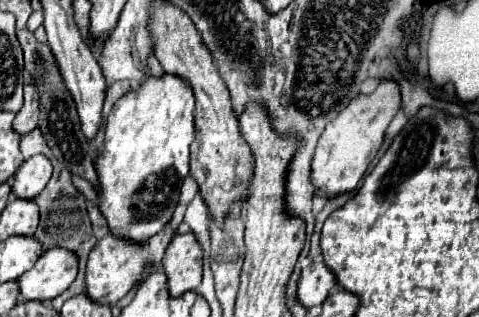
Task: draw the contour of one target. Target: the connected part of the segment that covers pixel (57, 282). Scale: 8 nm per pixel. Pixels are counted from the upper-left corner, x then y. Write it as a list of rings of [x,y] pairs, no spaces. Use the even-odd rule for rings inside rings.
[[[66,248],[46,250],[36,266],[24,272],[20,280],[20,294],[28,300],[52,300],[60,296],[78,274],[78,258]]]

